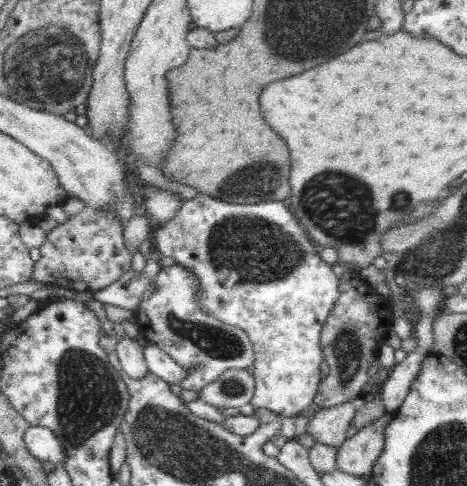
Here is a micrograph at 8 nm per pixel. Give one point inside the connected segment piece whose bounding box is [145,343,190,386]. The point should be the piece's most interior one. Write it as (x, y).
(161, 363)

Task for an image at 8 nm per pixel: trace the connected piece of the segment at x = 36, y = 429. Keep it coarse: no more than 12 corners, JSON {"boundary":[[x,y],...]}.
{"boundary":[[31,426],[25,434],[34,456],[66,466],[68,453],[51,428]]}

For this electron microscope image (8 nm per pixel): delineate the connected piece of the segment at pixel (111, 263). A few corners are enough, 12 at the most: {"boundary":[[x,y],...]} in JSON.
{"boundary":[[117,208],[48,233],[33,281],[82,292],[132,270]]}

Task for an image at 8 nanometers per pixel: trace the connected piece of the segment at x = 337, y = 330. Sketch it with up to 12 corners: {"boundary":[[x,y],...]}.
{"boundary":[[361,273],[339,277],[320,349],[318,410],[358,402],[393,328]]}

